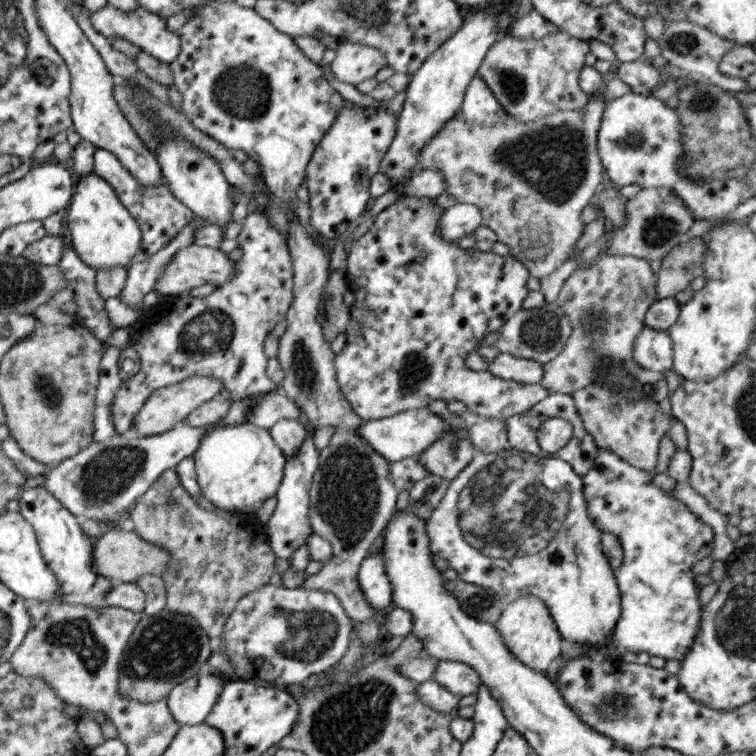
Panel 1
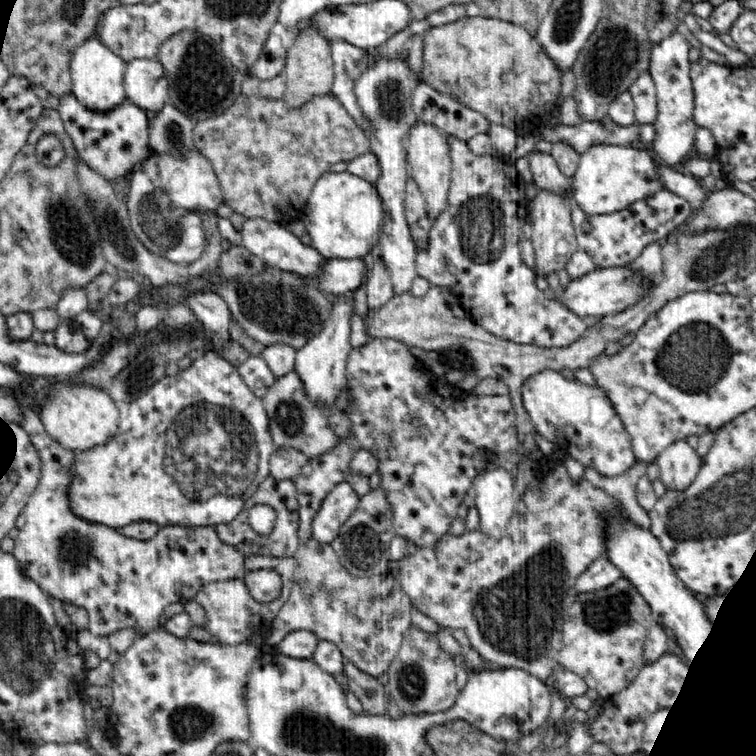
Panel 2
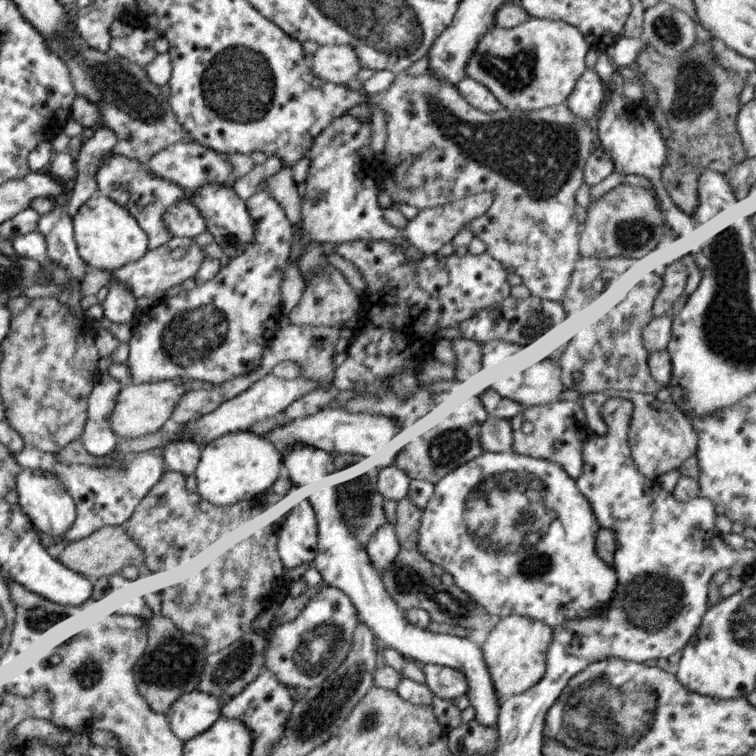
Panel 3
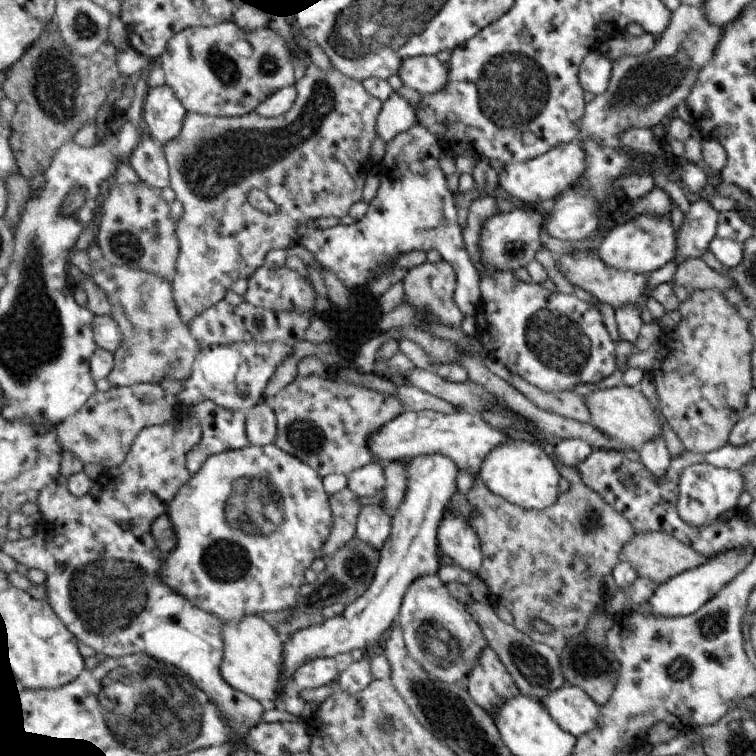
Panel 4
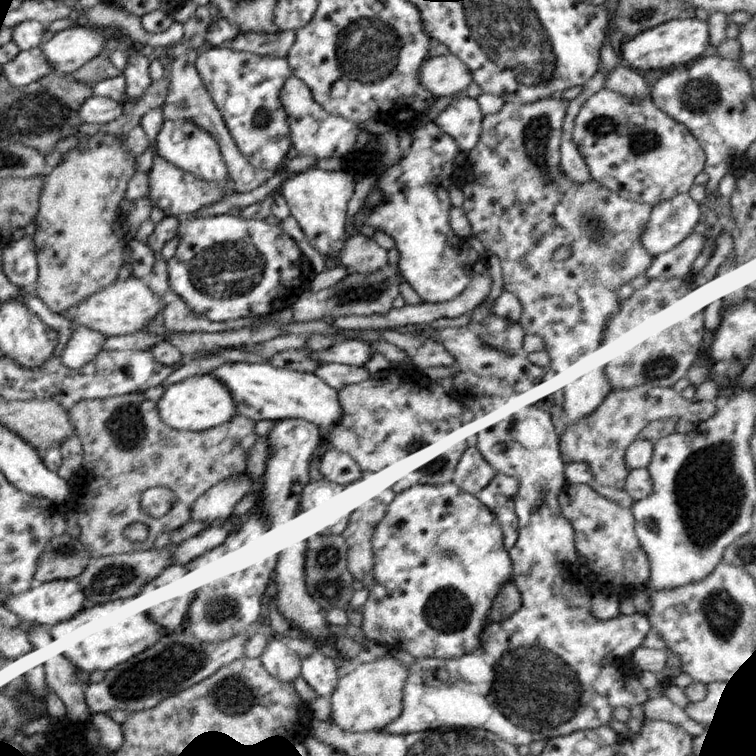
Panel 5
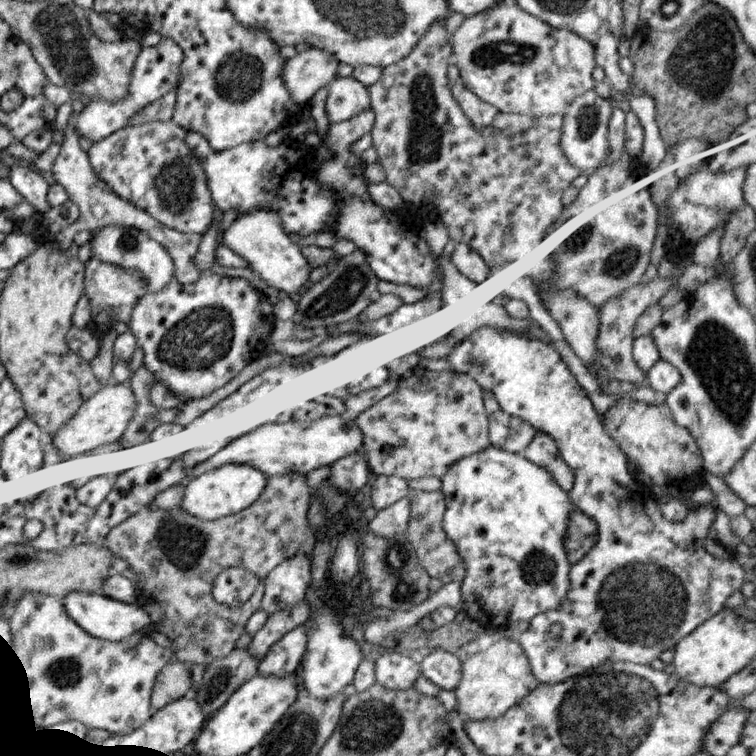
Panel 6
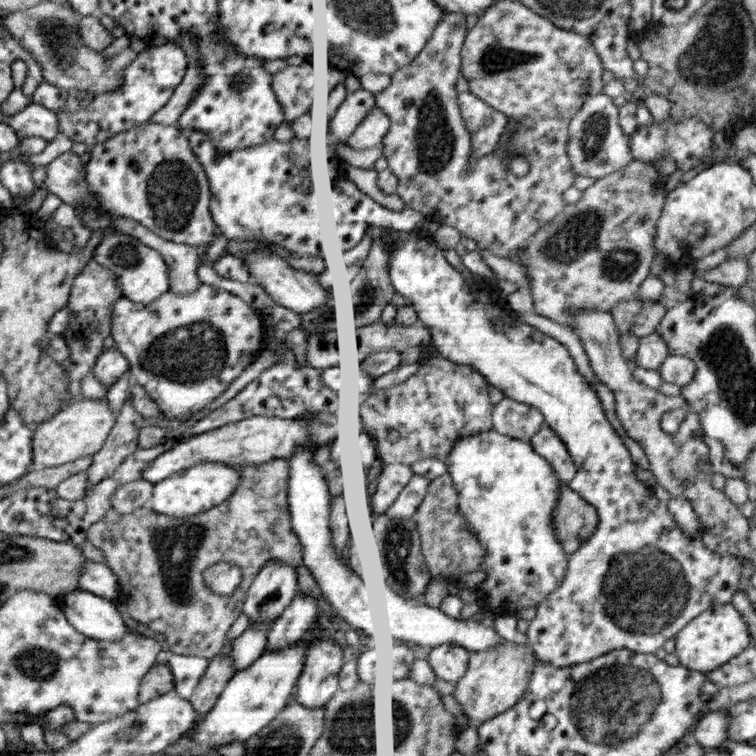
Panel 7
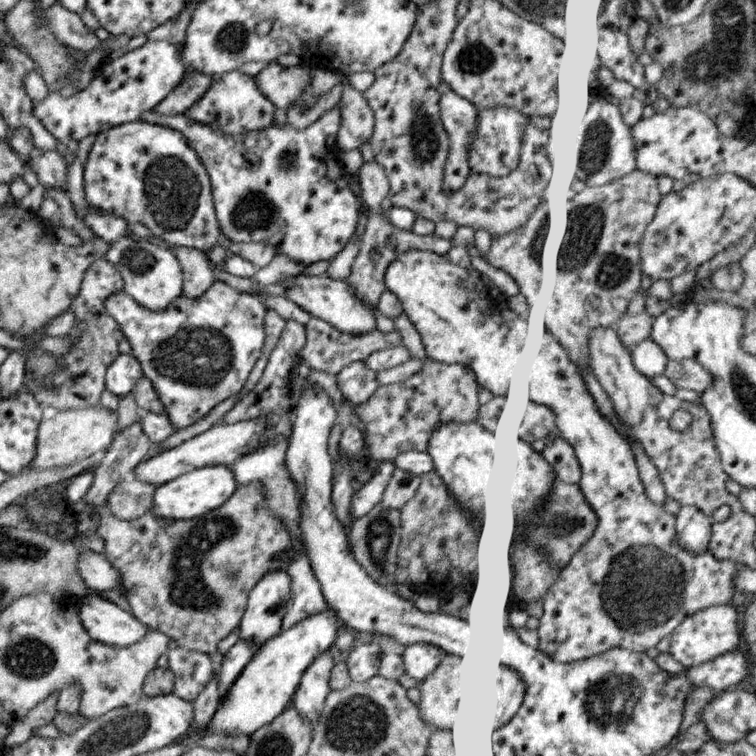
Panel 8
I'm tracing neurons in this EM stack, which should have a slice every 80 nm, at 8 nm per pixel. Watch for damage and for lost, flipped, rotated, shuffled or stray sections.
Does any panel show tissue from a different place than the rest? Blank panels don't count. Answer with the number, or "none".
none

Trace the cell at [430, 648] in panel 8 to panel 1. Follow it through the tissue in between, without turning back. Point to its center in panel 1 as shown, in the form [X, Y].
[460, 679]

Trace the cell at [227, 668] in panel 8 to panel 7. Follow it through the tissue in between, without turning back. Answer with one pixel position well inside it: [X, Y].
[251, 645]

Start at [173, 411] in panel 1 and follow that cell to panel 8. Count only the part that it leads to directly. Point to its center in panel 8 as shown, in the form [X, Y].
[72, 435]

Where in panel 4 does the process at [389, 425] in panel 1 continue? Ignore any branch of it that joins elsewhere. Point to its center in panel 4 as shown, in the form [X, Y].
[463, 437]

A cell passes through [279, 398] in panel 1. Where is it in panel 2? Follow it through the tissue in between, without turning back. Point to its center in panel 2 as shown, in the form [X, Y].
[379, 289]

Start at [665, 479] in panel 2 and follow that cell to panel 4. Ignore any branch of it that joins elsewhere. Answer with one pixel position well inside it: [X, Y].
[425, 74]

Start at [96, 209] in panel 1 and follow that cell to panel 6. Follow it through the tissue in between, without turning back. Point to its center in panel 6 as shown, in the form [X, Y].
[132, 249]

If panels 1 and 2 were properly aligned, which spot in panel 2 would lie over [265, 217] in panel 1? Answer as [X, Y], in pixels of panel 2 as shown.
[569, 332]

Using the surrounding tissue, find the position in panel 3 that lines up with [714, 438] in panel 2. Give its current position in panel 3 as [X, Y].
[305, 37]

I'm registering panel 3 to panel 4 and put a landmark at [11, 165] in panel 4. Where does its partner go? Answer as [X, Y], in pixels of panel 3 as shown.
[740, 159]

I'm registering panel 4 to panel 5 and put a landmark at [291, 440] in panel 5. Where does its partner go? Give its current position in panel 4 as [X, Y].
[423, 476]

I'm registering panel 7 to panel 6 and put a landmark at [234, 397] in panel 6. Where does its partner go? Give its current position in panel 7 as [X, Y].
[225, 407]

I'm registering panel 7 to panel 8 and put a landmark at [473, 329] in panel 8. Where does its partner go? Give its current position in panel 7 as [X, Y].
[484, 330]

